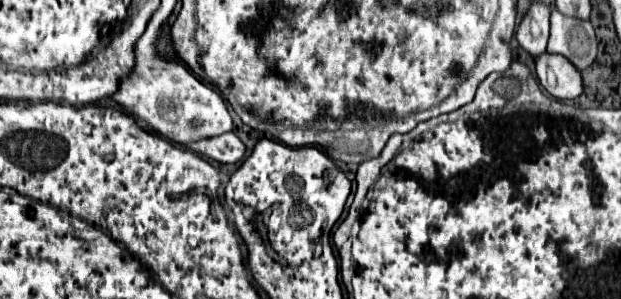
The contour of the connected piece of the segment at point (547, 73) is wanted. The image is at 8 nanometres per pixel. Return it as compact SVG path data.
M544 53L536 59L536 73L540 79L540 85L556 99L576 99L582 95L582 75L578 69L570 67L566 59L558 55Z

